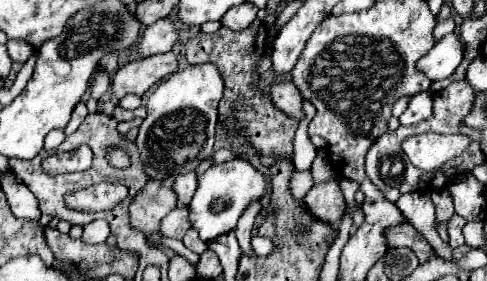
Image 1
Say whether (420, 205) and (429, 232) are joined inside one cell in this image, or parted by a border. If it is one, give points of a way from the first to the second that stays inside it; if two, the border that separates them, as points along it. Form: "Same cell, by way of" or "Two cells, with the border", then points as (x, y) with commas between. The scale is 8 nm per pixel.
Same cell, by way of (422, 219)

